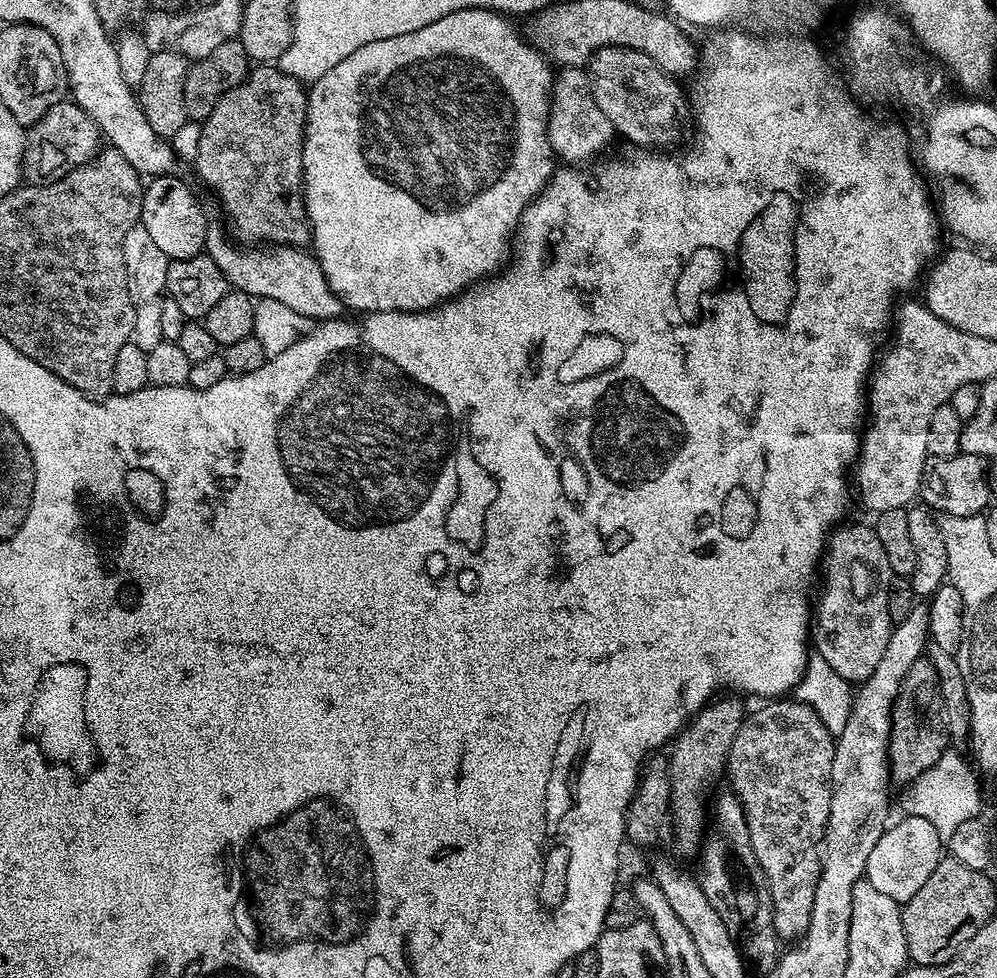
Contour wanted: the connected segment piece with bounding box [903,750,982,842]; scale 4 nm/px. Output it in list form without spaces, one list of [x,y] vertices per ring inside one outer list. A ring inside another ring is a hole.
[[[945,750],[942,758],[930,770],[926,770],[918,779],[912,781],[907,789],[908,797],[904,800],[904,812],[910,816],[926,818],[934,830],[938,830],[941,841],[946,842],[950,834],[962,822],[980,816],[980,784],[968,764],[956,750]]]

